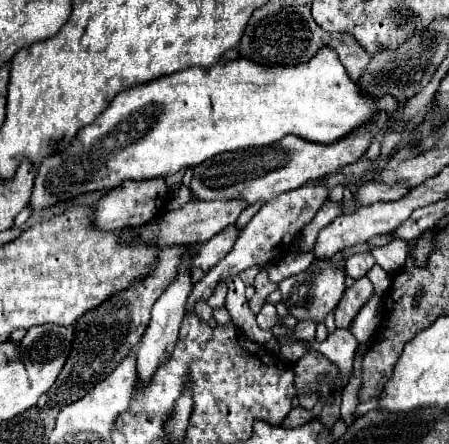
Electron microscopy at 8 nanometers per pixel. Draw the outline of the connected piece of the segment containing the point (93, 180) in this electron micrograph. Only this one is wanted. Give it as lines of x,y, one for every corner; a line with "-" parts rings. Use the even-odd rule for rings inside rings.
330,47
318,49
318,53
306,63
288,67
260,65
248,59
220,61
208,69
188,67
186,71
150,81
148,85
138,85
136,89
130,87
130,91
116,97
116,101
112,101
112,105
92,125
84,127
80,137
76,137
76,141
72,141
64,153
44,159
40,171
36,171
30,207
42,209
88,191
112,189
126,179
140,181
170,177
176,171
200,165
218,153
272,145
286,135
296,135
318,145
332,145
372,123
378,113
386,113
388,127
392,127
402,119
404,105
392,95
382,95
376,99
364,93
358,81
350,79
344,65
340,65
338,53

